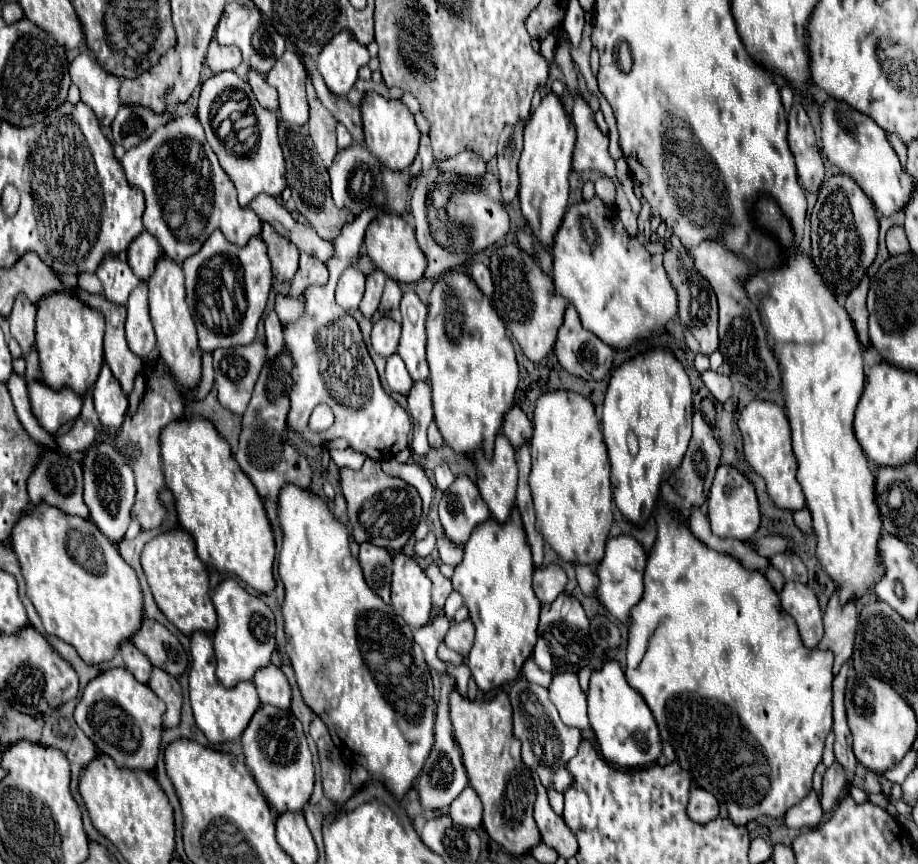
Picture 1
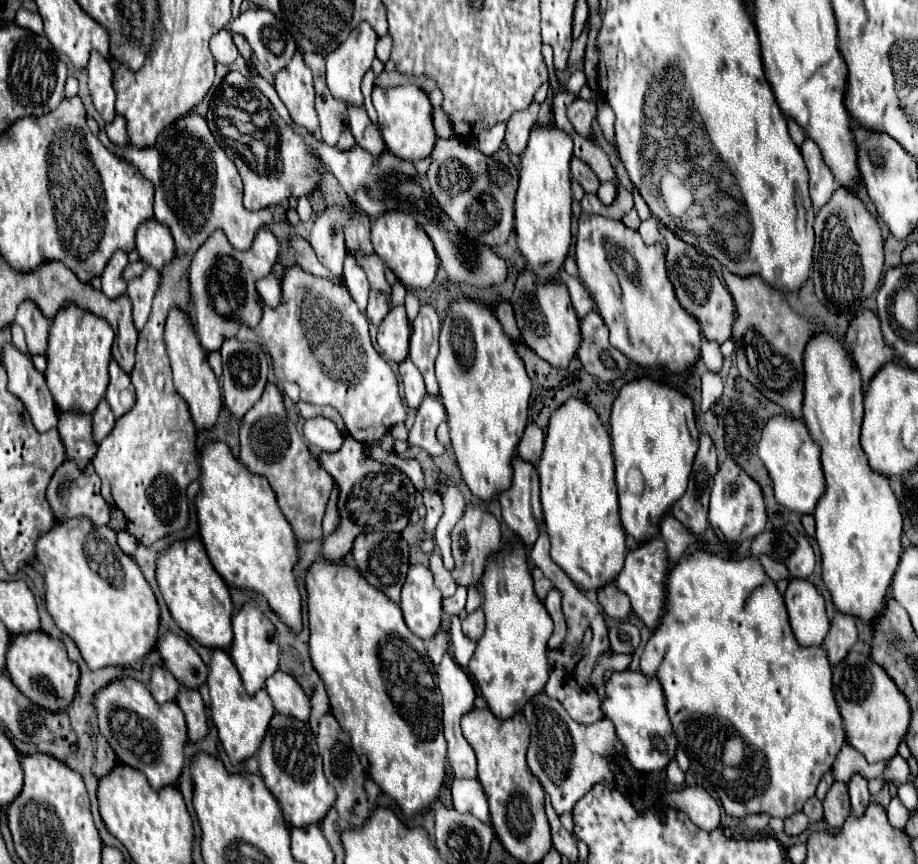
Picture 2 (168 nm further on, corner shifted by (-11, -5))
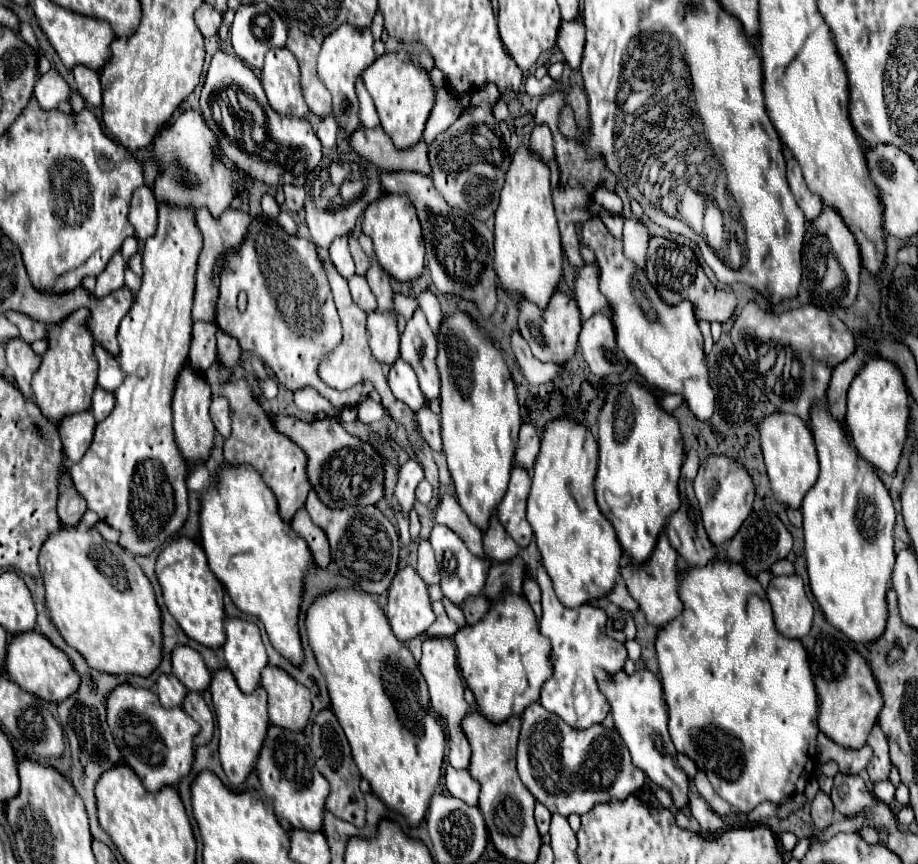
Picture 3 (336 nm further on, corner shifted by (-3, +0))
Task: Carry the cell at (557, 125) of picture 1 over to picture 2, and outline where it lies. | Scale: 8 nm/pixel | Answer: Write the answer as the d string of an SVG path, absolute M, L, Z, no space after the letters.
M535 126L531 130L527 148L521 154L519 186L515 194L515 234L517 234L517 246L527 262L527 268L531 268L541 282L549 282L557 276L571 246L571 172L569 172L571 156L573 156L571 136L553 126Z

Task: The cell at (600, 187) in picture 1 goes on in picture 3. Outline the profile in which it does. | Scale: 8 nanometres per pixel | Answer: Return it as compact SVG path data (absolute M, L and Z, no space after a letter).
M599 187L595 191L595 195L593 195L593 201L597 201L599 205L603 205L611 213L621 213L621 199L617 197L615 191L609 191L605 187Z

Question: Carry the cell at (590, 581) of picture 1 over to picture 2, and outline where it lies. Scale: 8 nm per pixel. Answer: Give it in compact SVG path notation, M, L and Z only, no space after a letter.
M609 582L601 590L597 590L597 598L603 612L611 618L627 618L631 614L631 602L627 600L627 596L623 596L623 592L617 590L615 582Z

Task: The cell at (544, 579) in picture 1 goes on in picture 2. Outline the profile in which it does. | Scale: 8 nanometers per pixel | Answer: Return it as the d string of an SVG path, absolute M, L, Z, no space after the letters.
M533 568L531 574L533 574L533 582L535 582L535 594L539 596L539 600L543 600L547 596L547 592L553 588L553 584L543 576L543 572L539 572L539 568Z

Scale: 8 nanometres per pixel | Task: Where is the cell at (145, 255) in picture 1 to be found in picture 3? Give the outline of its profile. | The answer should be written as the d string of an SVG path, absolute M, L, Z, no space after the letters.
M141 187L133 199L129 209L129 221L135 229L135 237L141 241L155 235L157 229L157 201L153 197L153 191L149 187Z

